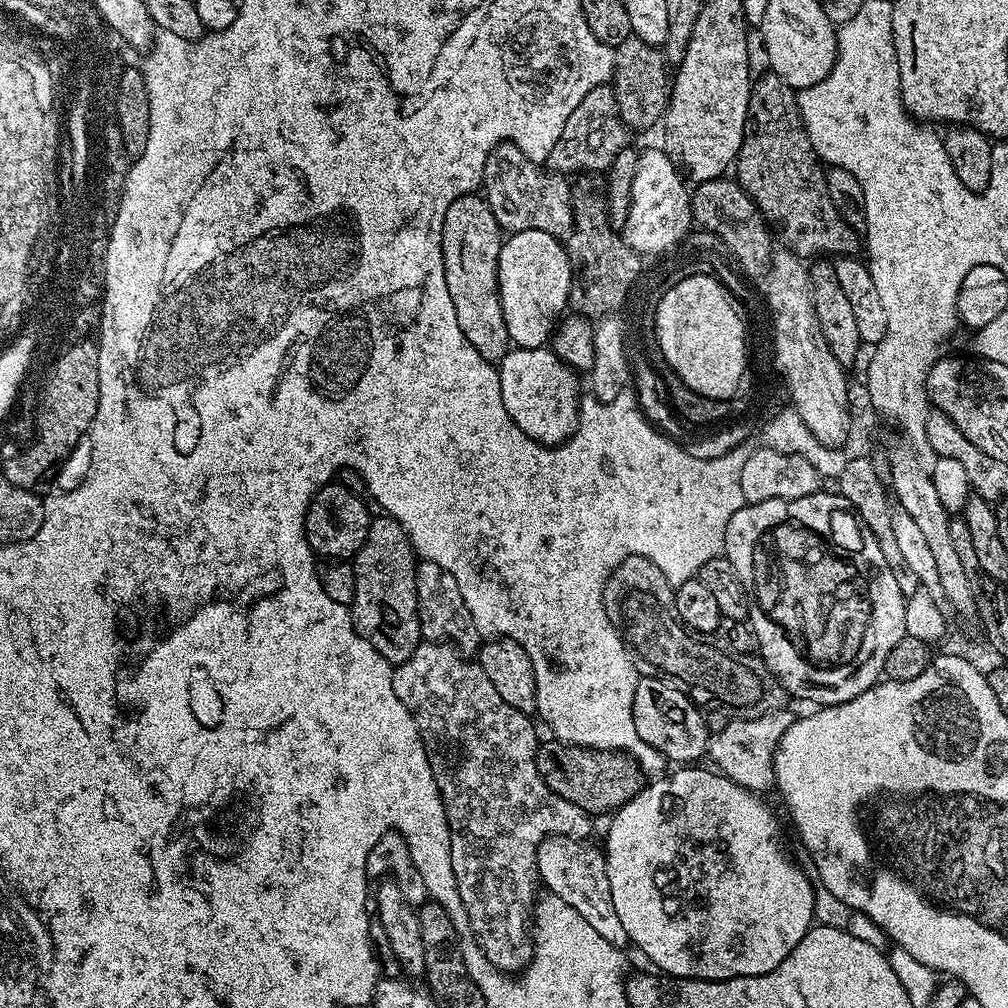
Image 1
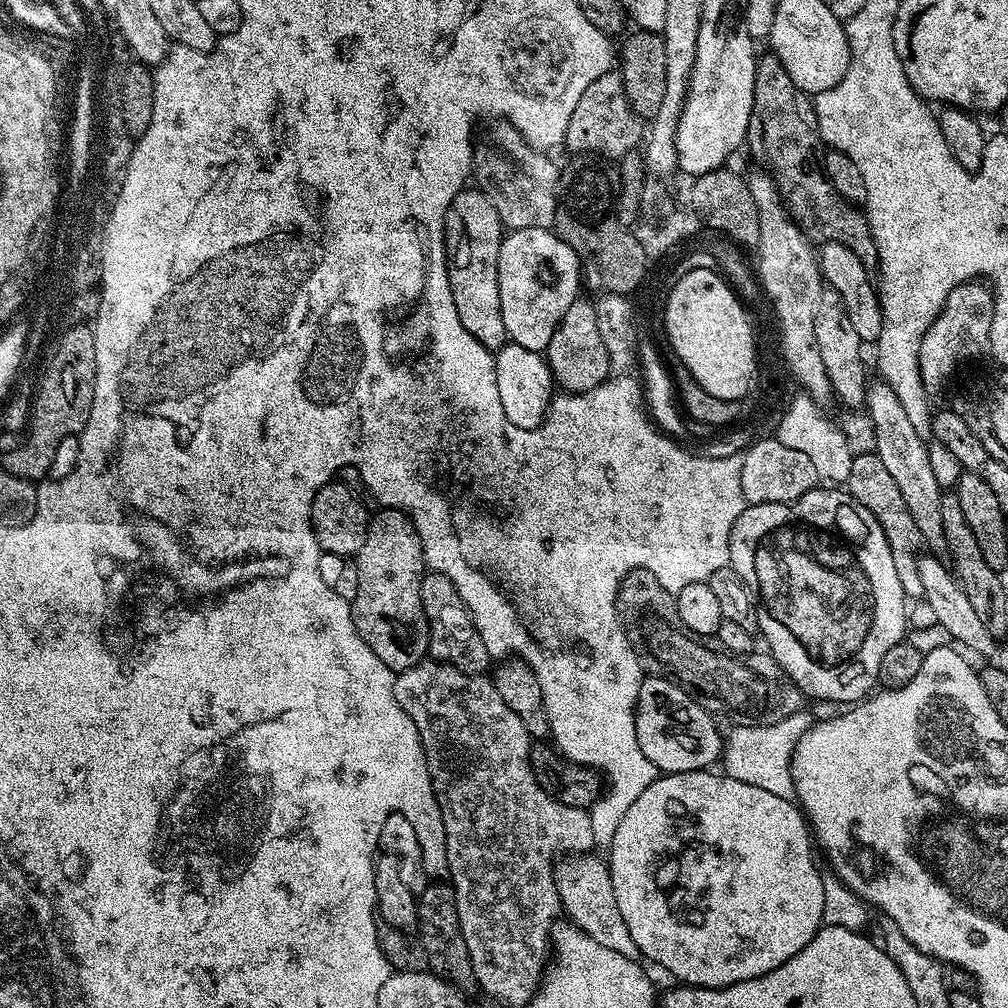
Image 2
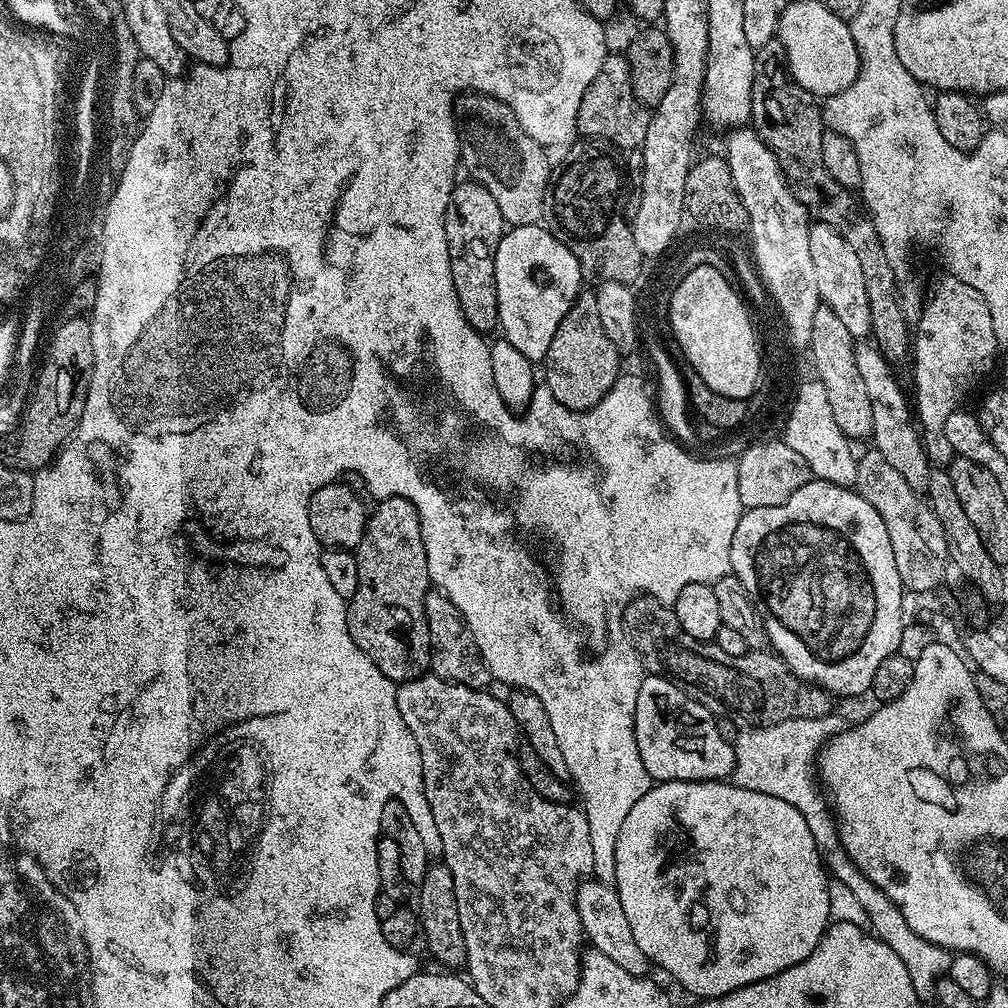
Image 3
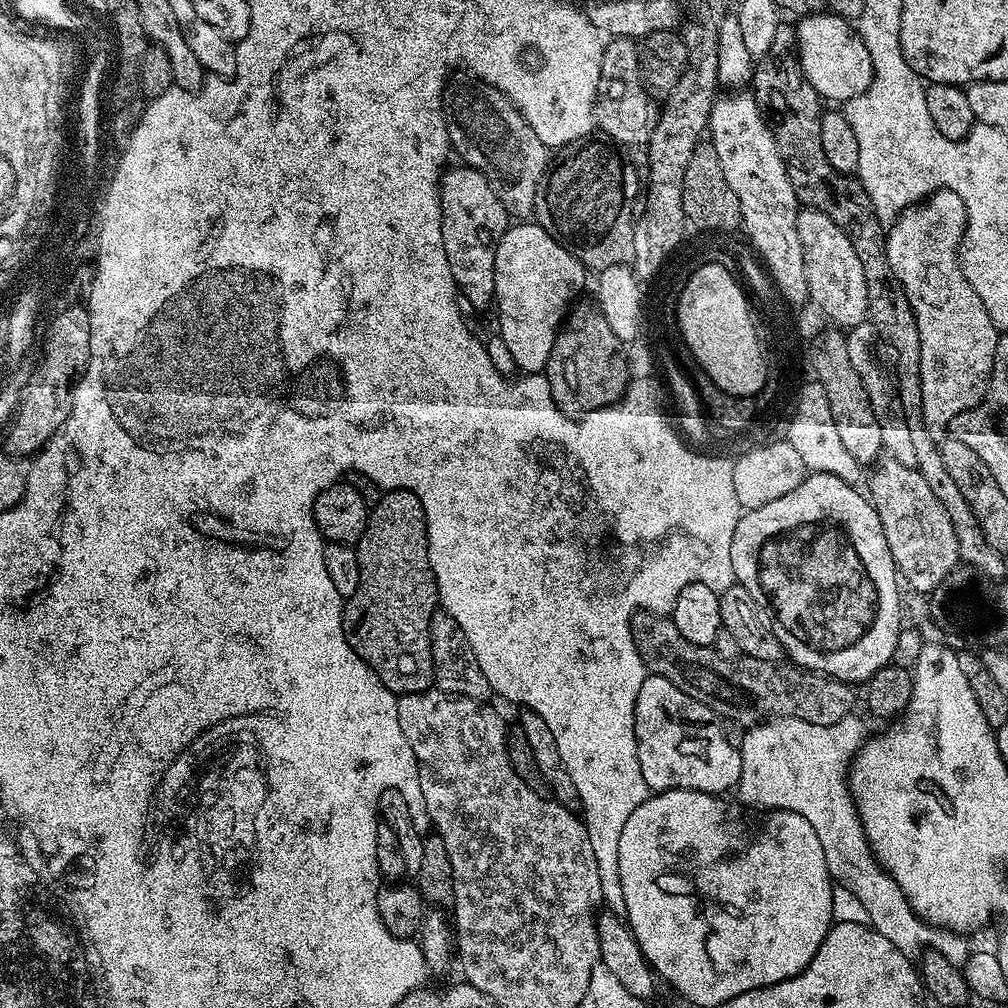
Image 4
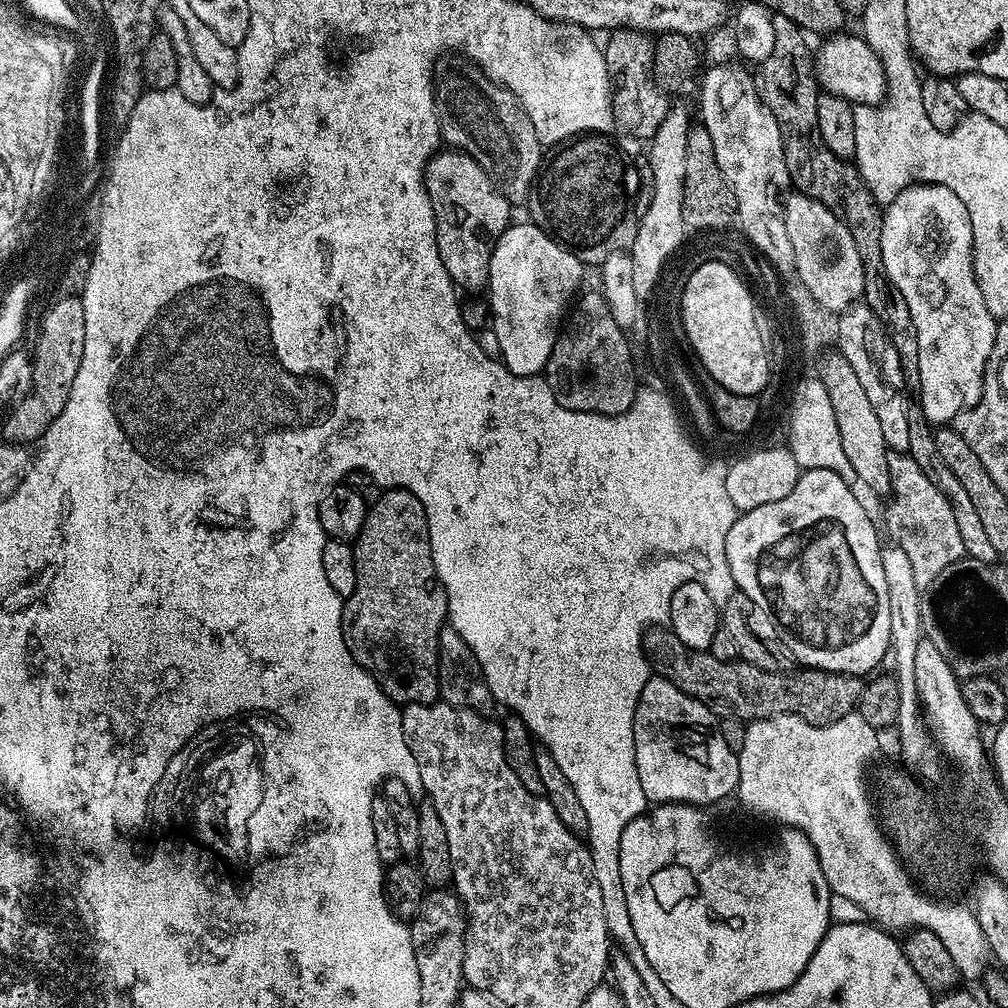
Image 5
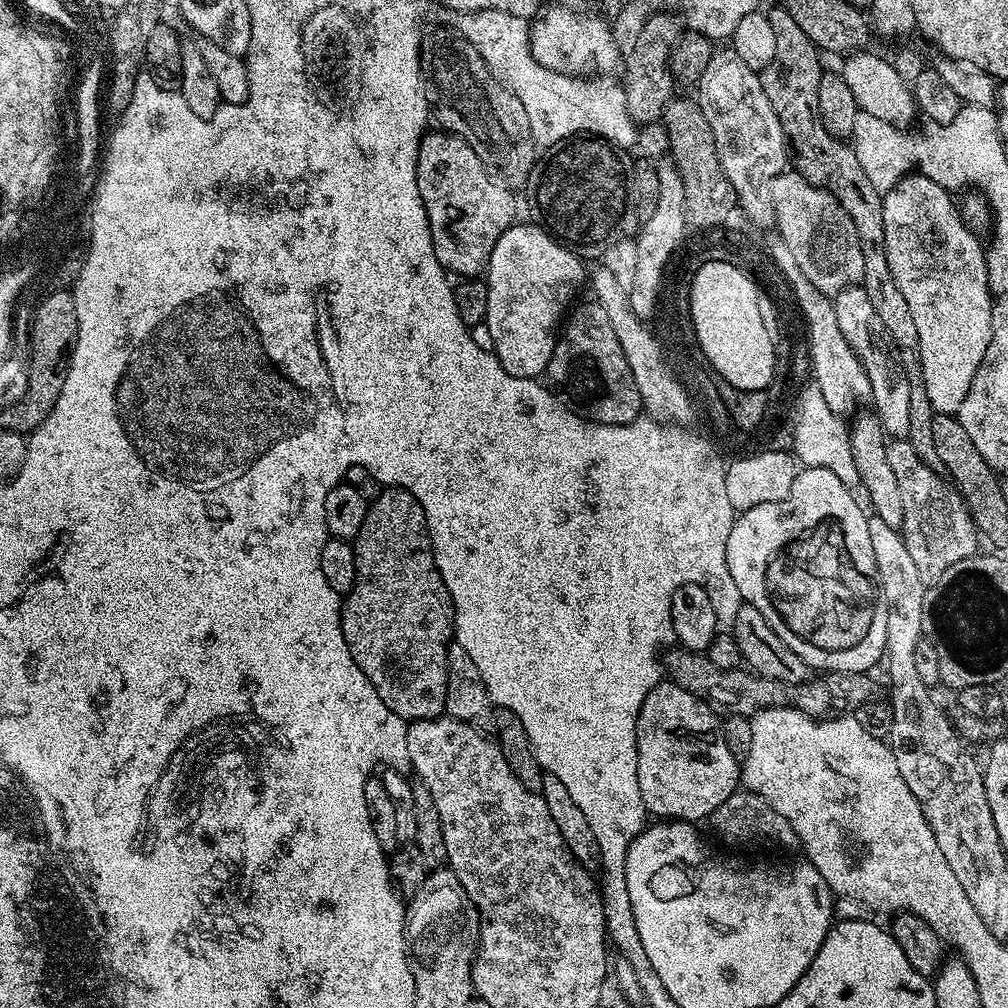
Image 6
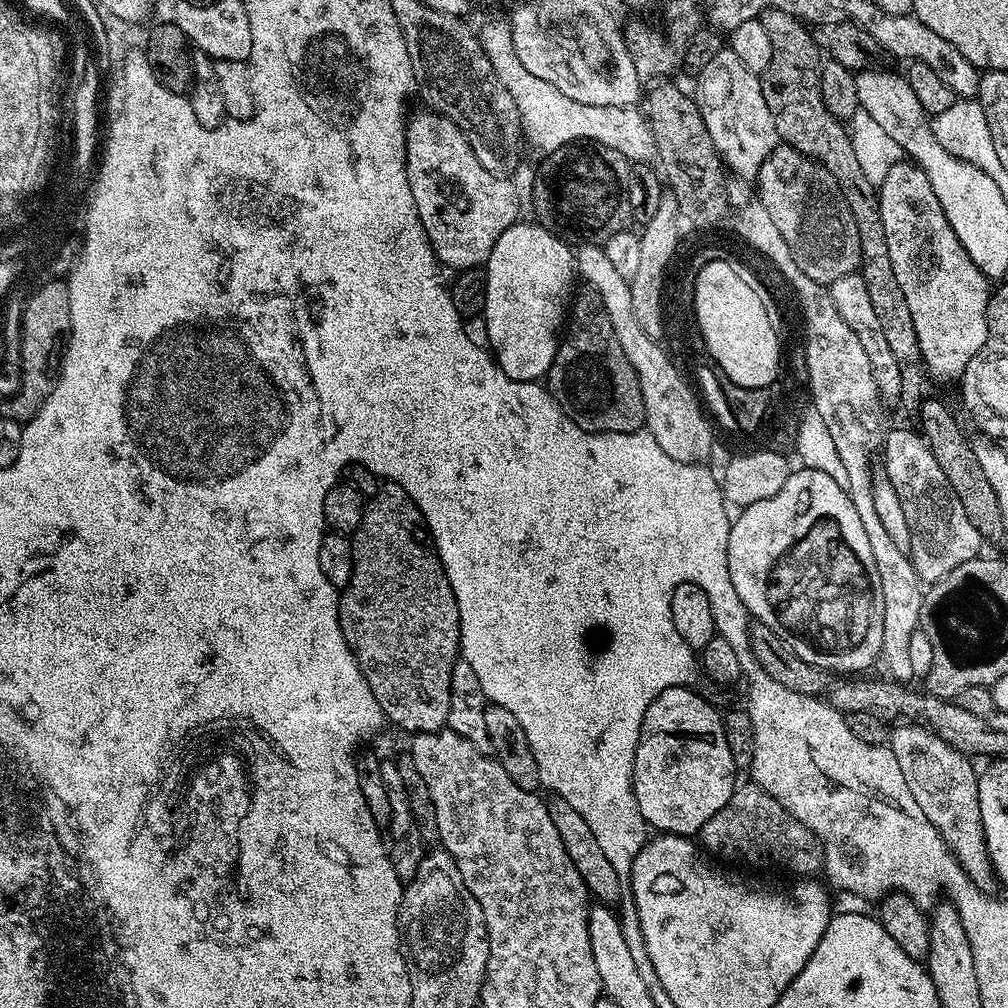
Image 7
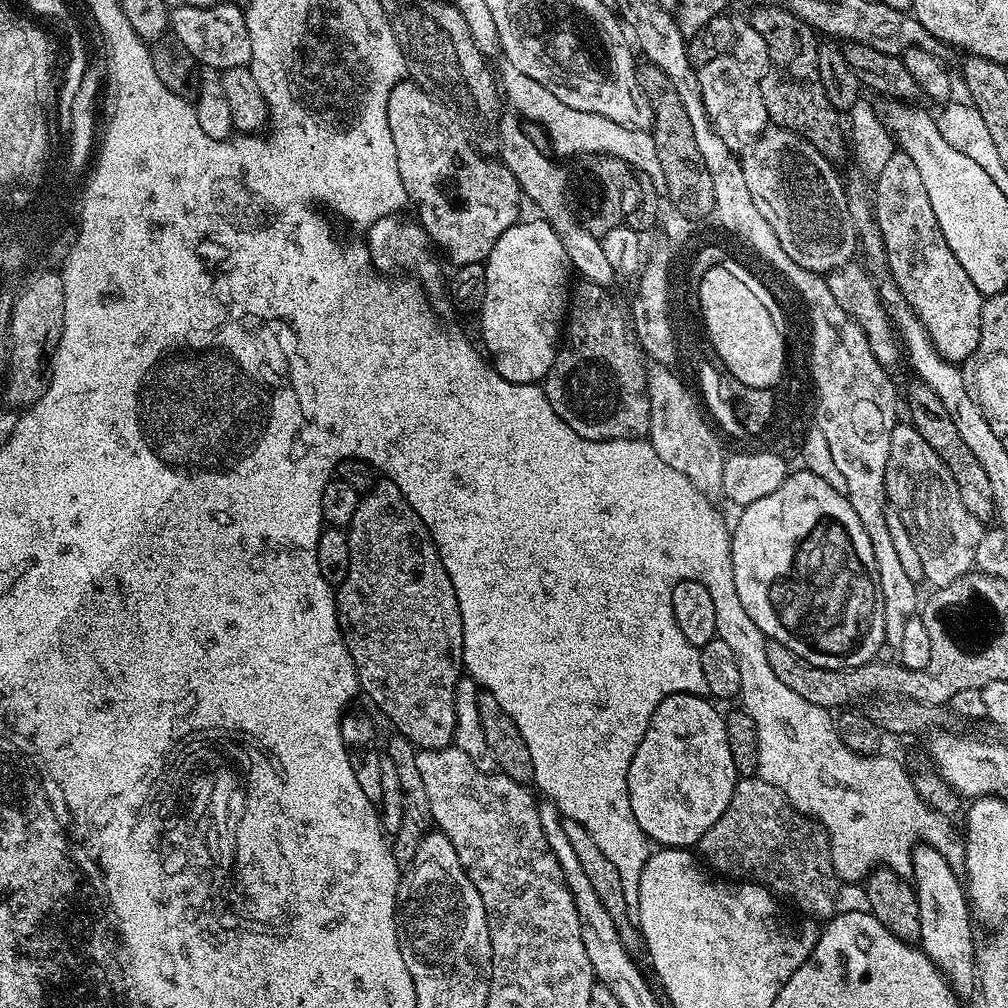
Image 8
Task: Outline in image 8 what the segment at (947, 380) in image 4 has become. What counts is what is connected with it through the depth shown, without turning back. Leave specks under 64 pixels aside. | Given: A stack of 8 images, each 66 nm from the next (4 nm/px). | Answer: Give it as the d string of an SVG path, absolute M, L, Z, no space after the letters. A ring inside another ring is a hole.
M899 150L893 151L890 159L882 166L880 175L874 178L874 184L876 188L873 187L872 190L873 211L886 246L889 275L898 290L902 290L906 302L910 302L914 314L926 328L926 334L930 336L930 342L934 342L938 354L953 362L963 362L978 344L980 315L985 297L980 295L978 286L970 282L970 274L966 274L966 270L942 238L934 210L931 209L930 198L926 195L922 178L919 177L910 156Z

